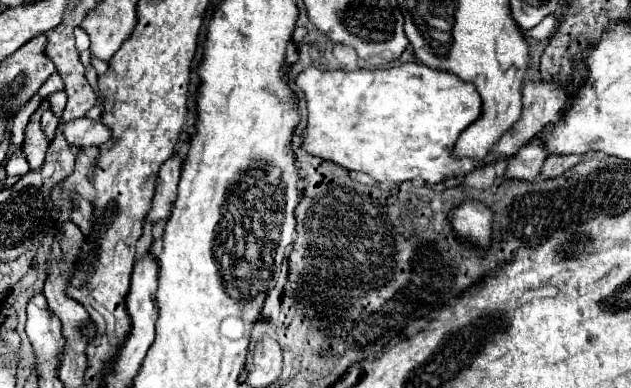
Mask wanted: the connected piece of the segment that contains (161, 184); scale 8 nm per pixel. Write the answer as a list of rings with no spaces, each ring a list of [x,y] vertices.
[[[178,153],[162,163],[162,169],[158,173],[158,179],[156,179],[156,191],[154,191],[152,207],[148,211],[146,221],[156,223],[156,221],[170,215],[172,203],[176,199],[176,185],[178,185],[180,169],[182,169],[182,161],[180,161]]]

